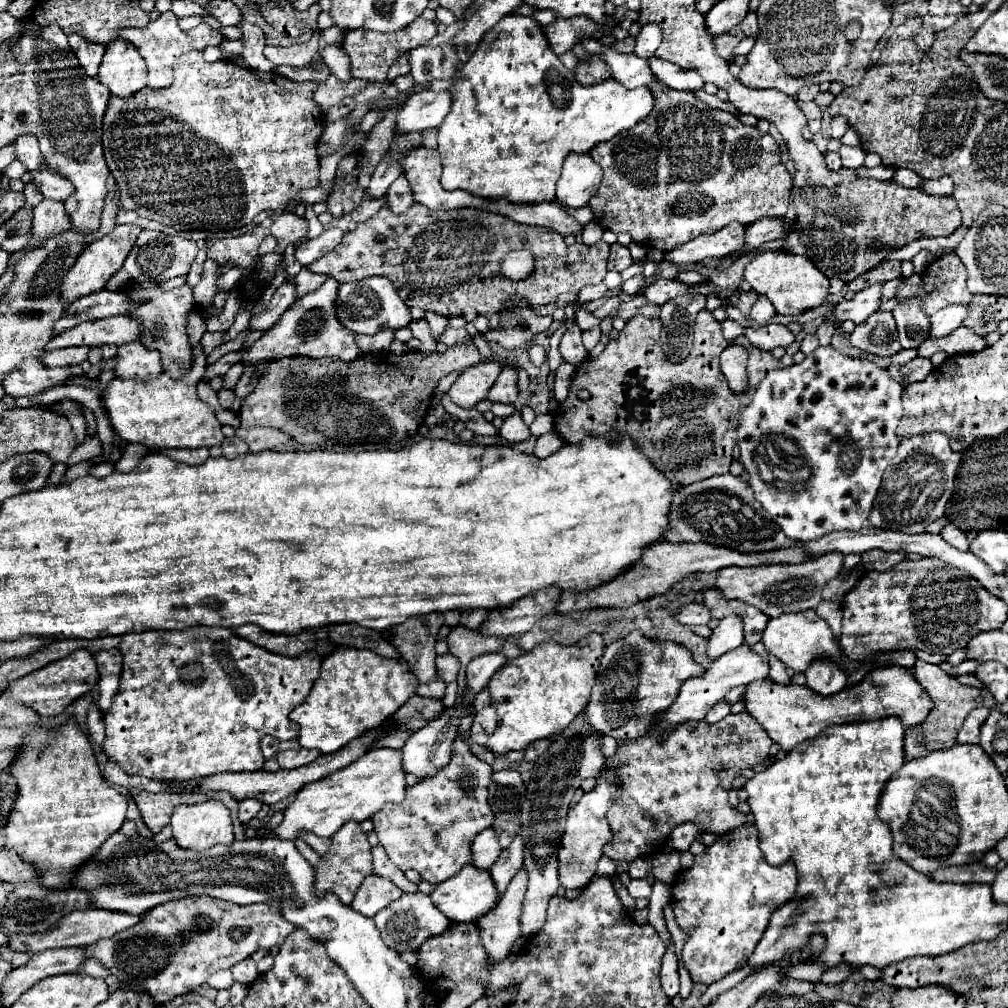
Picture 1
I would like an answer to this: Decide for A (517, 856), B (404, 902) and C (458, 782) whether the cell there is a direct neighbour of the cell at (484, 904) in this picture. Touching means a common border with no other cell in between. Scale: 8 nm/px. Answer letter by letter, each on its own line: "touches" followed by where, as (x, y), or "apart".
A: touches (494, 882)
B: touches (438, 909)
C: touches (455, 874)

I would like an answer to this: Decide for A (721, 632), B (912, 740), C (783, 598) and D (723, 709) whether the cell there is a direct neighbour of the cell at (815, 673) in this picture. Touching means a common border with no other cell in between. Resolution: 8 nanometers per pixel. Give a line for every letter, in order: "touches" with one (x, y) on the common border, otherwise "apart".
A: apart
B: apart
C: apart
D: apart

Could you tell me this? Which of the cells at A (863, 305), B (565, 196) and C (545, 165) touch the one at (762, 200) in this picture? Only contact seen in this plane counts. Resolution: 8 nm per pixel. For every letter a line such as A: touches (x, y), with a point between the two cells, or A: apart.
A: apart
B: touches (601, 178)
C: touches (634, 125)

